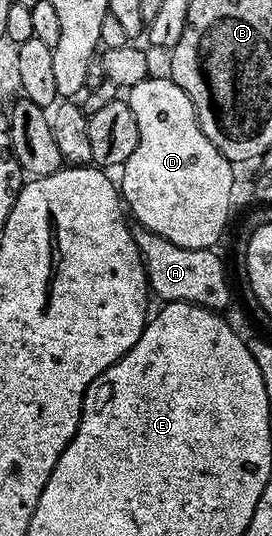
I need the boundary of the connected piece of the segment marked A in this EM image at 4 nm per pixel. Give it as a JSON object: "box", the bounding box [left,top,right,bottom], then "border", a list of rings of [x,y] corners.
{"box":[132,225,231,311],"border":[[[135,225],[132,233],[134,243],[142,257],[146,269],[146,281],[149,289],[163,303],[191,302],[194,306],[203,306],[205,310],[225,311],[231,305],[230,278],[226,275],[226,266],[222,258],[213,249],[197,250],[196,248],[180,248],[180,244],[172,244],[158,236],[156,232]]]}

